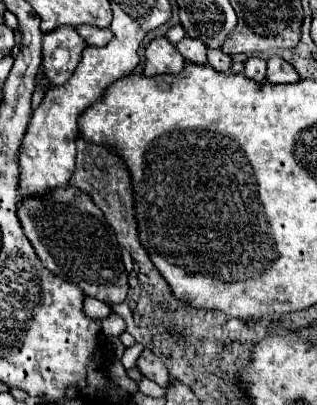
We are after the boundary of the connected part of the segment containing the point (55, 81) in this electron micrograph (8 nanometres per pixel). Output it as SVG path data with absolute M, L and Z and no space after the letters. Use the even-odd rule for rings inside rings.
M62 25L42 39L42 67L52 85L62 85L74 73L86 43L74 27Z

